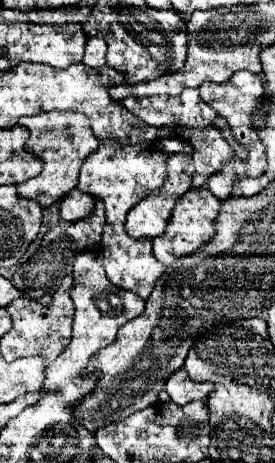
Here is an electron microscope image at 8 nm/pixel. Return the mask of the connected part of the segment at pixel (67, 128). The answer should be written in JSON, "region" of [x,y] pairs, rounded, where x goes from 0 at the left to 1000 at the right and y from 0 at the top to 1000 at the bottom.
{"region":[[[273,244],[164,248],[164,274],[142,274],[142,279],[164,279],[164,292],[156,283],[135,283],[135,292],[113,292],[91,322],[156,348],[156,369],[135,382],[98,387],[91,395],[69,395],[62,421],[91,430],[120,430],[149,438],[156,451],[178,451],[193,438],[222,434],[258,408],[280,404],[295,352],[316,343],[316,335],[360,322],[360,305],[338,292],[331,266],[309,248],[273,248]]]}

